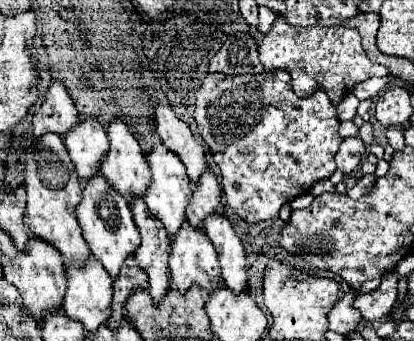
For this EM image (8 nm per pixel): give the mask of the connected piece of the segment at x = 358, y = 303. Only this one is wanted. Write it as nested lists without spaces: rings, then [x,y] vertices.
[[[385,273],[381,285],[367,295],[365,293],[357,295],[353,305],[359,309],[365,321],[379,321],[389,315],[389,311],[395,305],[395,299],[397,299],[397,275]]]

